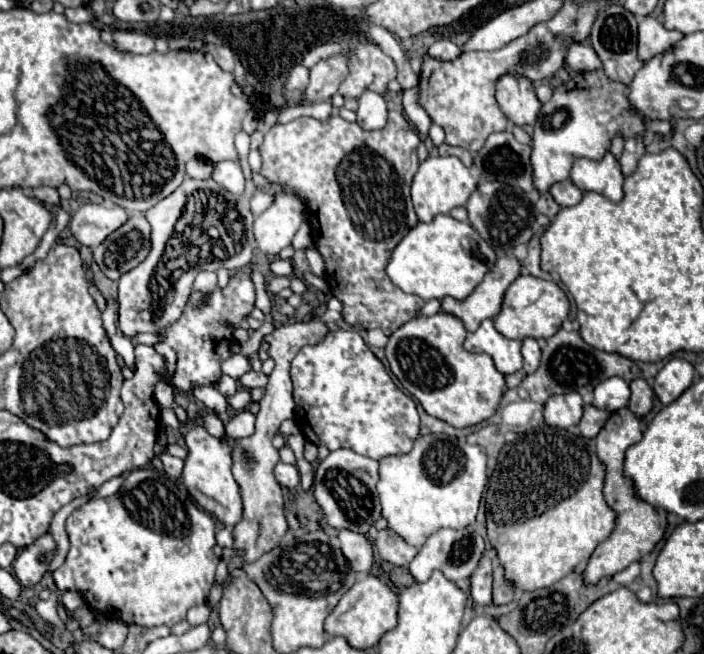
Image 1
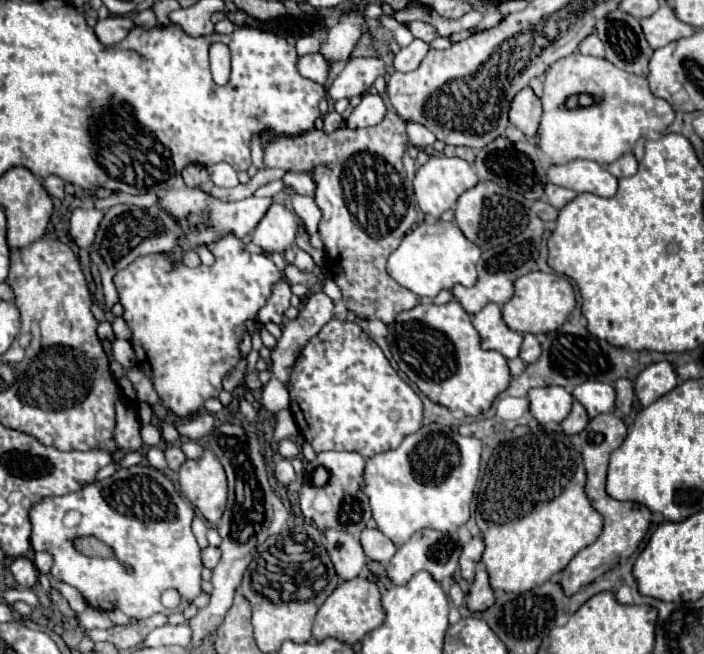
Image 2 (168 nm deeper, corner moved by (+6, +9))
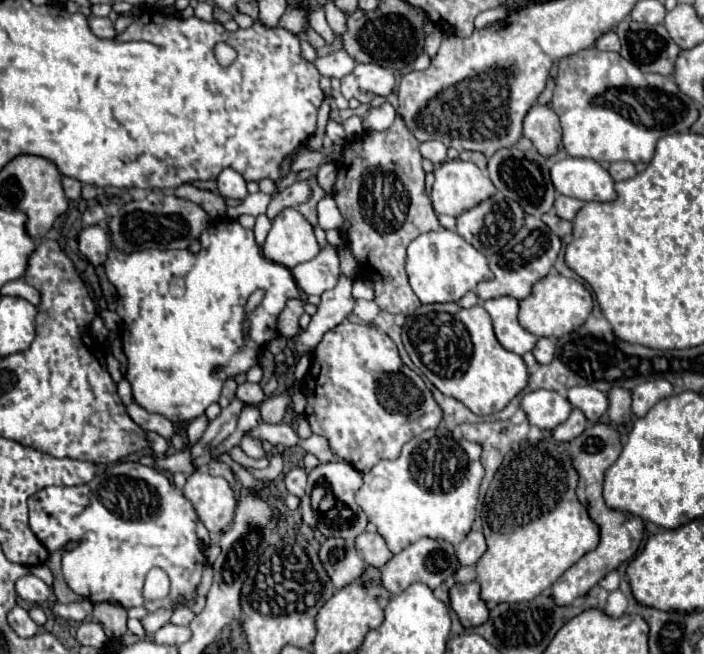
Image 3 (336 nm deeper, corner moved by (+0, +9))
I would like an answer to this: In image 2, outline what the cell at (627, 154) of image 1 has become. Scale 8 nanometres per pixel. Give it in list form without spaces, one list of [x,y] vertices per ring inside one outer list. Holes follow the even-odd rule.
[[[633,153],[623,155],[623,157],[617,159],[615,163],[611,163],[611,165],[607,167],[607,171],[609,171],[611,175],[615,175],[617,179],[621,179],[621,177],[629,177],[629,175],[635,175],[635,173],[637,173],[637,159],[635,159]]]

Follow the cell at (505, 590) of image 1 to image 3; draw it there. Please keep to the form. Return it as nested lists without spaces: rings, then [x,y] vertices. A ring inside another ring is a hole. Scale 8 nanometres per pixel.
[[[477,581],[453,587],[451,607],[465,627],[477,627],[489,619],[489,609],[487,603],[481,599],[481,587]]]

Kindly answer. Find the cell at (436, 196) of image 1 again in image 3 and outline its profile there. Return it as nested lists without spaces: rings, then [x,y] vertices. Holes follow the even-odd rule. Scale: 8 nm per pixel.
[[[451,159],[437,165],[433,173],[435,183],[431,189],[431,203],[437,213],[457,217],[495,193],[491,179],[471,161]]]

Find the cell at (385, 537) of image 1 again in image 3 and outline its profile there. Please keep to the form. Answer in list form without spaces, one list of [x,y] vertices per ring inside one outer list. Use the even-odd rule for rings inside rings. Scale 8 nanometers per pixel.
[[[361,533],[355,543],[363,555],[363,559],[373,567],[383,567],[391,557],[391,549],[387,547],[385,539],[379,533]]]

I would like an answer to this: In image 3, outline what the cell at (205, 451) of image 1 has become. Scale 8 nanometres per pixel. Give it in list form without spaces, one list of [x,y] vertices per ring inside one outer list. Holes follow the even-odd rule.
[[[195,469],[187,477],[183,495],[191,499],[199,519],[211,533],[221,533],[231,525],[237,501],[225,477],[211,477],[203,469]]]

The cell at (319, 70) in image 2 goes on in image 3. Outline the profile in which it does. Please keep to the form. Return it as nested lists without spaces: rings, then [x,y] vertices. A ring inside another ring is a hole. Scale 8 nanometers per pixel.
[[[333,51],[325,57],[317,57],[313,61],[313,65],[317,67],[319,75],[323,77],[329,77],[329,79],[343,79],[345,75],[349,75],[355,67],[355,61],[353,57],[347,55],[347,51]]]

